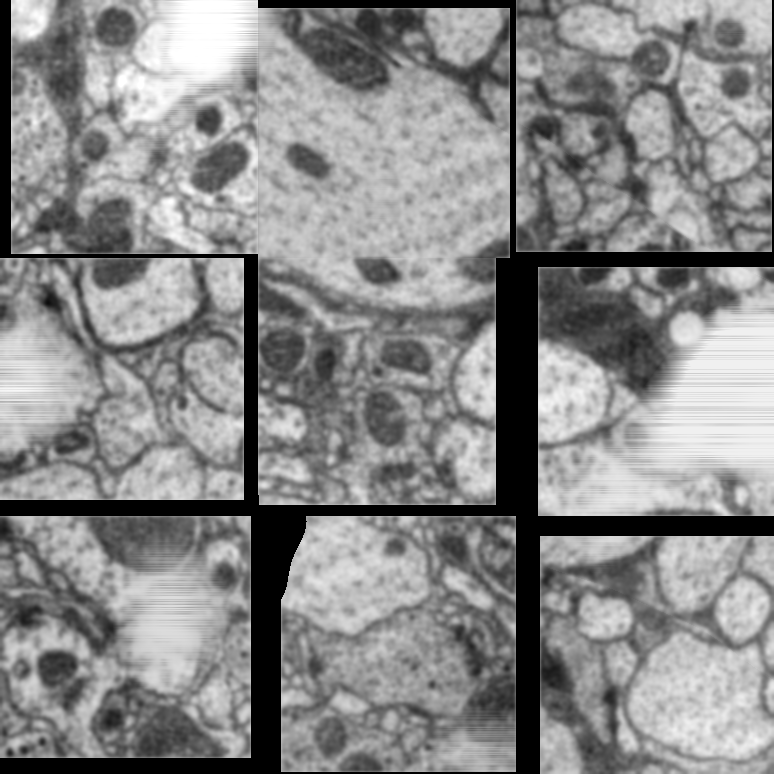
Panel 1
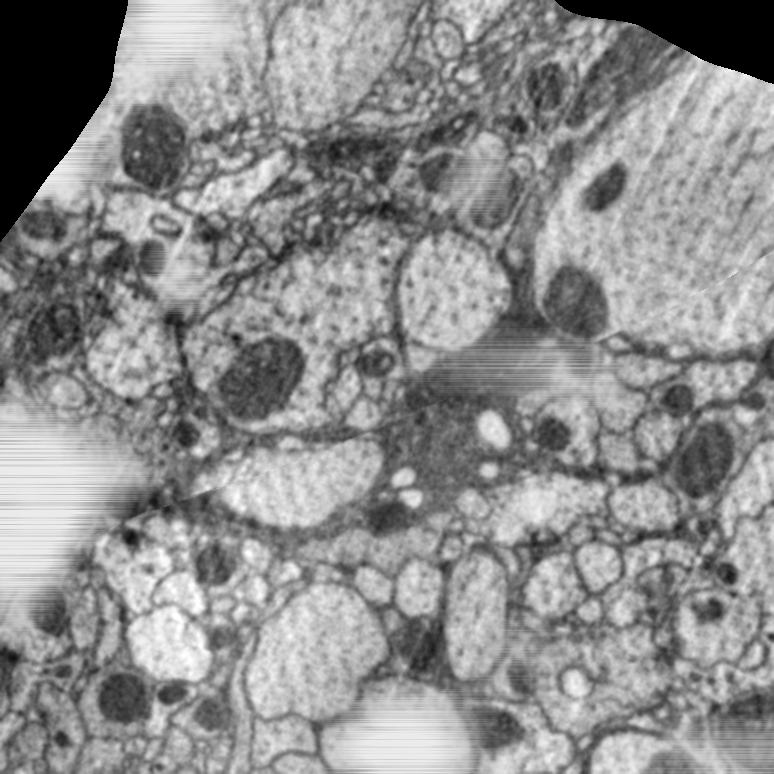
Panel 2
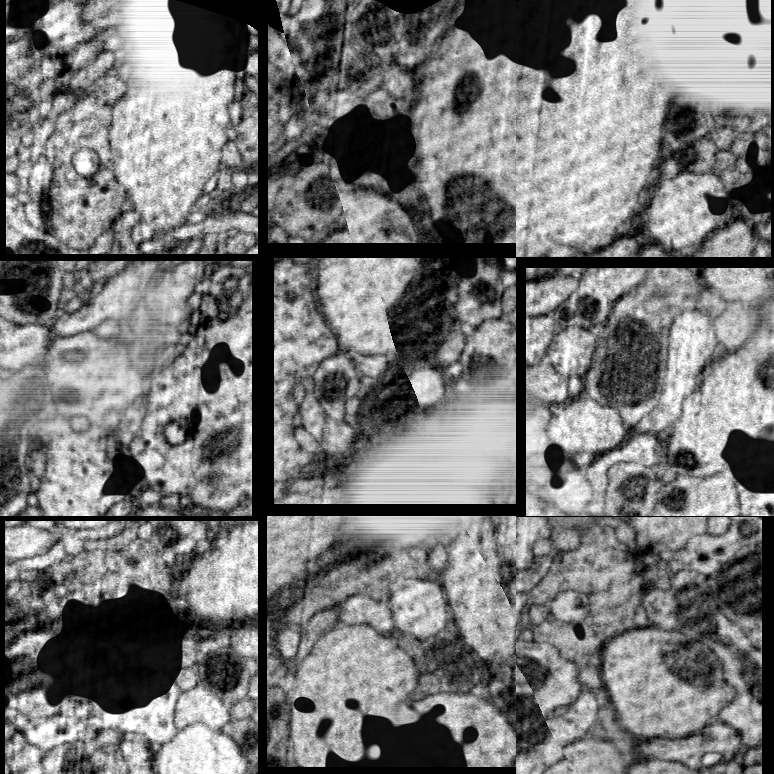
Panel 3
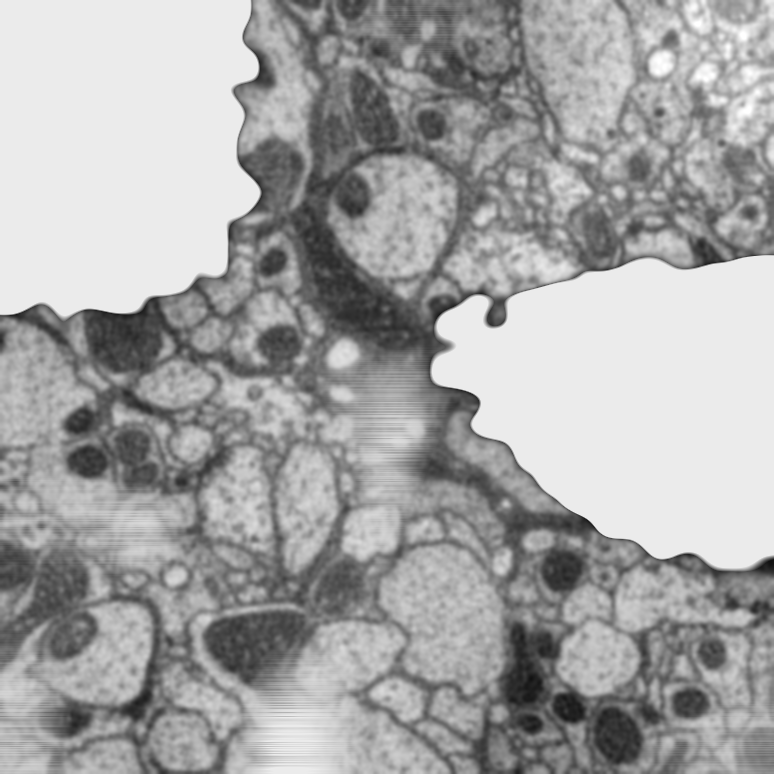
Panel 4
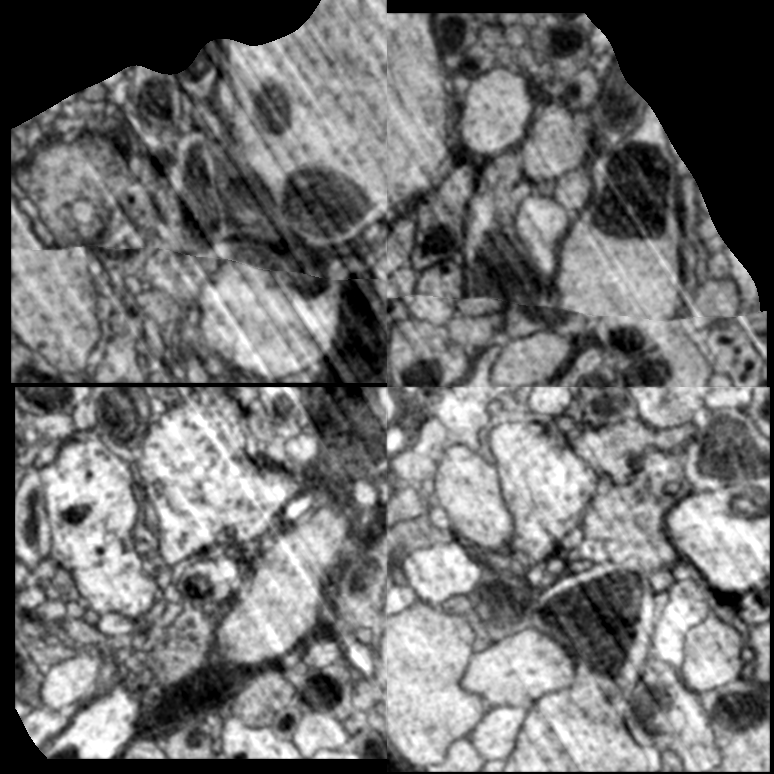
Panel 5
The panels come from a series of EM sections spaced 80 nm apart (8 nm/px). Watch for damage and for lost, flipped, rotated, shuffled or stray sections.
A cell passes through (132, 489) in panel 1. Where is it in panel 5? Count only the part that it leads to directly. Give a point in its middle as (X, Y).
(508, 673)

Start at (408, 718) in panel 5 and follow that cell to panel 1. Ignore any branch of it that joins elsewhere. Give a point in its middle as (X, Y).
(703, 698)

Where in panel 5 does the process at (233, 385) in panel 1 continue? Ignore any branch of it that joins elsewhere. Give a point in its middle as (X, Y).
(713, 651)

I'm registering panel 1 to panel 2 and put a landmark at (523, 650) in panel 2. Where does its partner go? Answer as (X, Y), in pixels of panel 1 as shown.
(34, 453)

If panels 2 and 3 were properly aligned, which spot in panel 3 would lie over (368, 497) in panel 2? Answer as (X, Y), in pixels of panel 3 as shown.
(350, 546)

